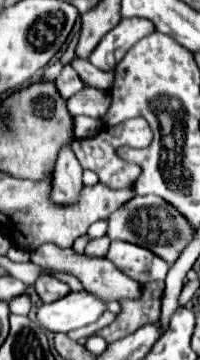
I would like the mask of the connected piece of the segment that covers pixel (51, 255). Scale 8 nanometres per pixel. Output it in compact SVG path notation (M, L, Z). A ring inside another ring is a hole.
M43 244L31 252L31 262L41 266L43 270L63 270L67 274L77 276L83 282L87 292L97 294L99 298L105 298L105 300L137 298L141 294L141 284L121 274L121 270L117 270L107 258L89 258L87 254L77 254L73 248L59 248L53 244Z

